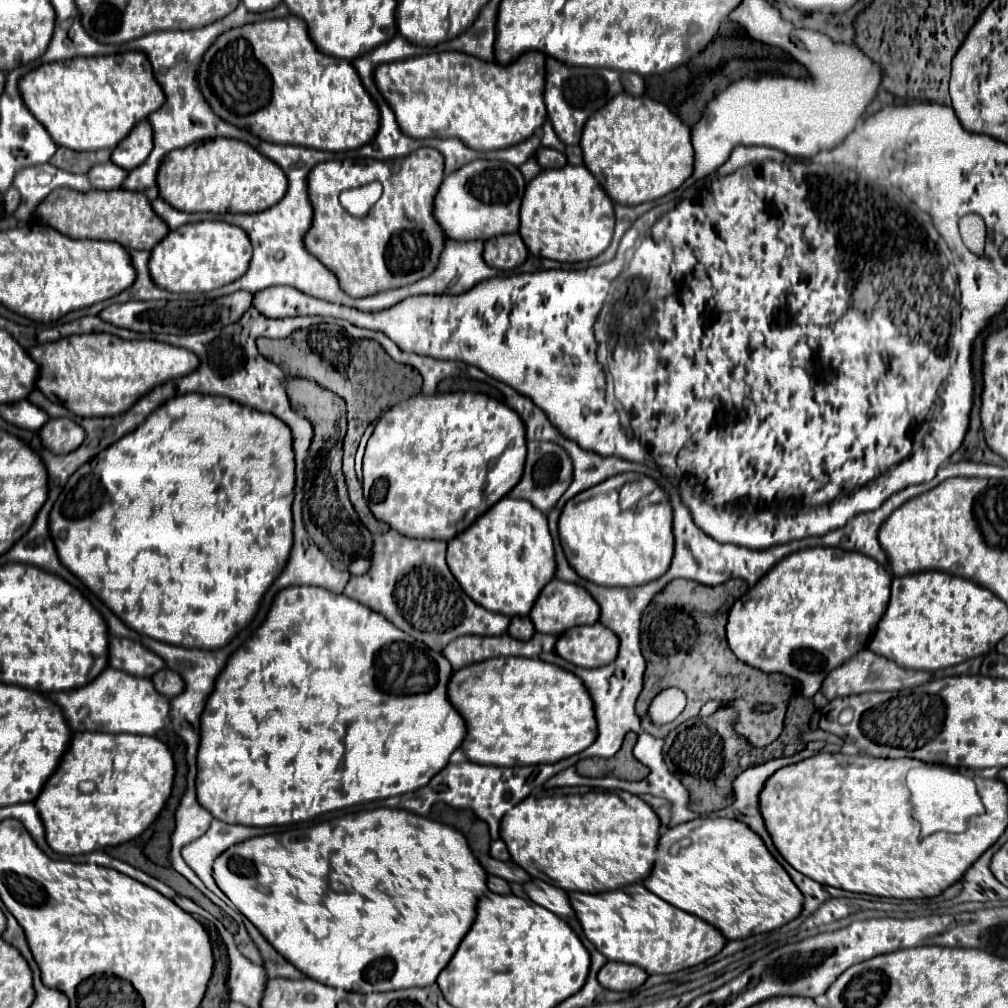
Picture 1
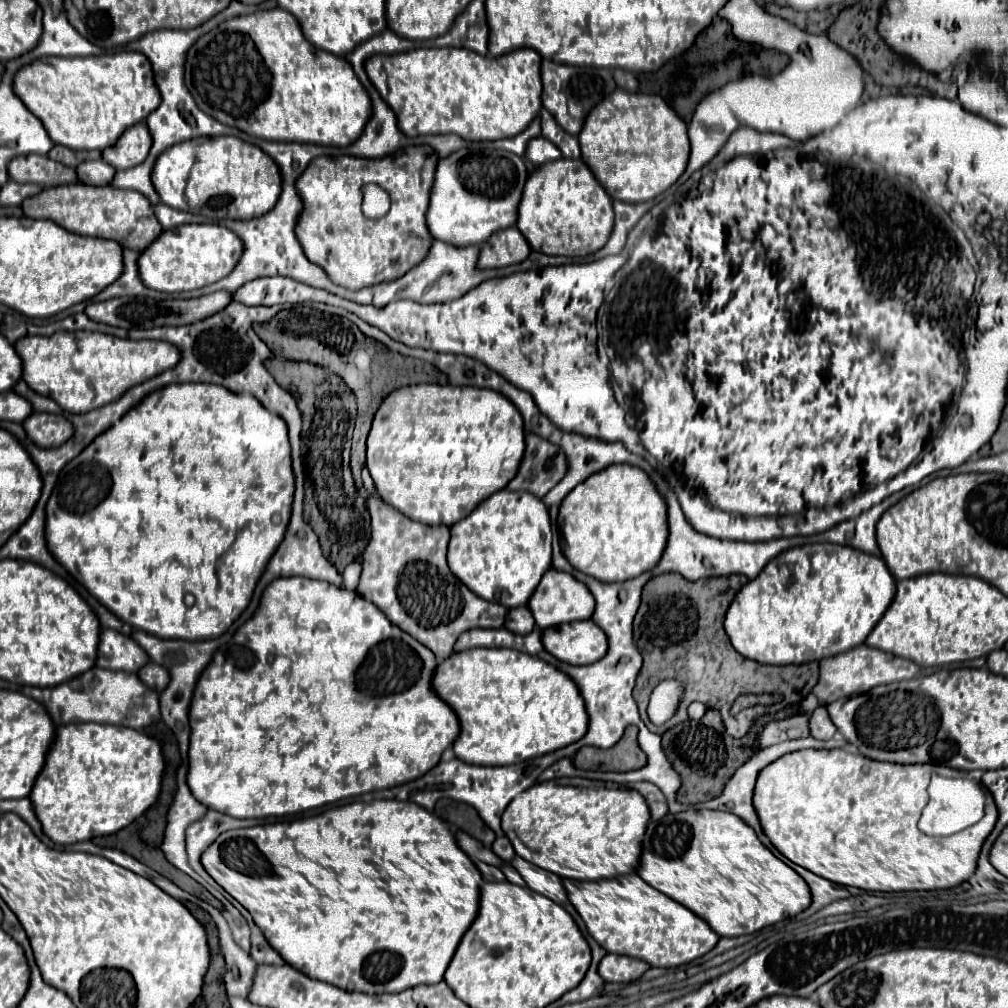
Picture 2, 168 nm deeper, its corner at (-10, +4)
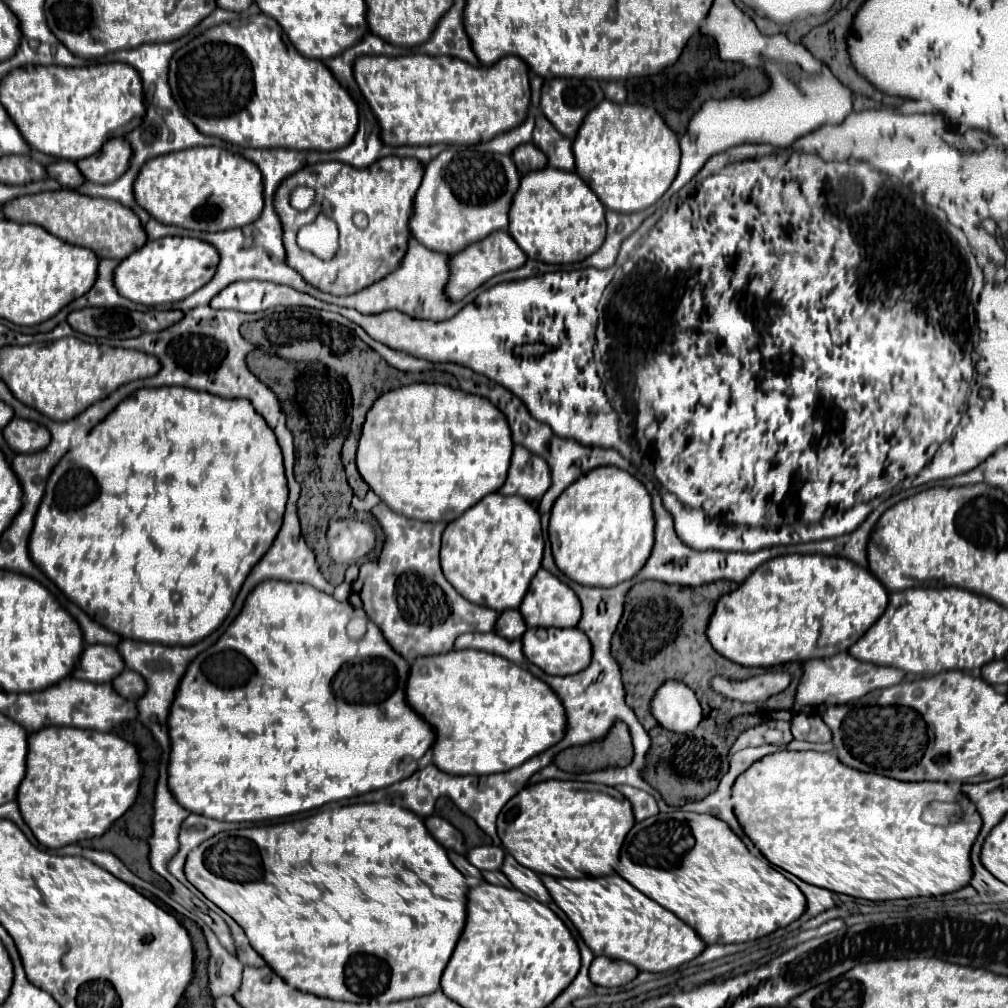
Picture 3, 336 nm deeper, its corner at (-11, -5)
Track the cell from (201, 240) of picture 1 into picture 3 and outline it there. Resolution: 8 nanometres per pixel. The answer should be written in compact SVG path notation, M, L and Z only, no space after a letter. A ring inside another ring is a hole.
M166 236L158 240L148 240L140 250L126 256L114 268L114 286L120 296L144 304L172 304L180 302L188 294L196 292L212 274L216 272L218 254L214 246L198 240L198 238L180 238L180 236Z

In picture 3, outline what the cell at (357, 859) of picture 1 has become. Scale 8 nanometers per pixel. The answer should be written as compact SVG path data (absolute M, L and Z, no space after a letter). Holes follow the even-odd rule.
M368 802L368 804L350 804L340 808L328 808L316 812L306 818L296 818L290 822L238 828L220 832L208 840L204 840L198 848L194 848L184 864L184 874L188 882L192 882L210 902L214 902L220 910L240 922L240 928L250 940L250 946L264 958L264 962L290 986L312 992L316 996L324 996L330 1000L344 1002L398 1002L408 998L418 998L424 994L432 994L440 988L440 976L446 968L454 946L462 934L466 922L466 892L468 882L464 874L460 874L454 864L448 860L446 848L440 846L432 834L428 834L424 820L410 810L404 810L394 804L384 802Z

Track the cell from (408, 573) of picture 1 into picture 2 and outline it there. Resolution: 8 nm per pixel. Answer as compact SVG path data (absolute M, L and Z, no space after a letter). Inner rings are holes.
M377 493L367 501L371 513L371 541L363 553L363 573L357 593L375 603L391 623L423 641L439 661L451 655L457 637L475 627L499 629L505 623L507 609L477 597L459 581L447 565L449 527L429 527L411 521L389 507Z

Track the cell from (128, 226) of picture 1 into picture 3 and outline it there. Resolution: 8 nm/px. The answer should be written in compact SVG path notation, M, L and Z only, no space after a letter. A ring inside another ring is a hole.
M54 190L54 192L38 192L32 196L20 196L2 206L4 218L12 222L28 222L38 224L56 238L66 244L82 246L92 250L98 258L114 258L120 260L146 242L144 228L132 210L124 208L120 202L106 200L106 198L92 198L82 196L74 190Z

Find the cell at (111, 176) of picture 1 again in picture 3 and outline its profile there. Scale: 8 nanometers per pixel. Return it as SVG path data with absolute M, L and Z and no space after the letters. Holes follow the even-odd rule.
M58 160L54 164L46 166L46 174L48 178L56 178L60 182L62 188L78 188L80 184L84 184L84 176L78 174L76 164L74 162L66 162L66 160Z

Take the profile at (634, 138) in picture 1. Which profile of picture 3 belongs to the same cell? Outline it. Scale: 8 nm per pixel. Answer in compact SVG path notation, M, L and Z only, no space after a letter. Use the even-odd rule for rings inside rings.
M602 100L582 122L574 142L572 152L576 160L578 176L588 182L592 192L604 204L606 210L614 212L640 212L652 206L672 184L676 178L676 166L680 162L680 146L678 136L664 124L662 116L644 104L616 104L610 100Z

